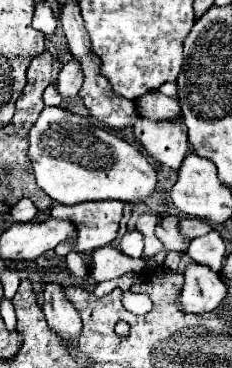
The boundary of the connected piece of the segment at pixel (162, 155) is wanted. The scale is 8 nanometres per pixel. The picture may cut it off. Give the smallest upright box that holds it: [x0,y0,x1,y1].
[132,115,190,169]

